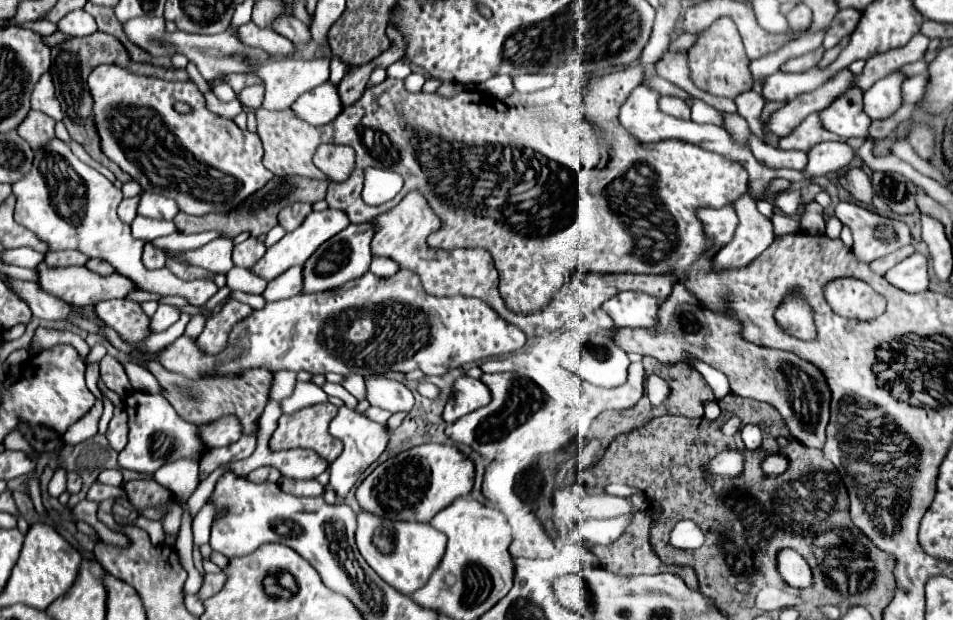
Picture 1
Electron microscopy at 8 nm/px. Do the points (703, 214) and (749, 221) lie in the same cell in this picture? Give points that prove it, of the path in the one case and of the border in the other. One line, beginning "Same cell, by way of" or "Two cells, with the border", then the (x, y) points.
Two cells, with the border (713, 258), (720, 249), (723, 249), (732, 241), (736, 227), (740, 223), (733, 205)

